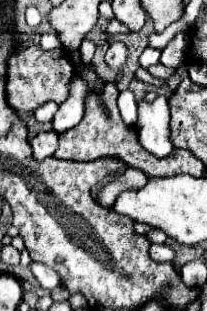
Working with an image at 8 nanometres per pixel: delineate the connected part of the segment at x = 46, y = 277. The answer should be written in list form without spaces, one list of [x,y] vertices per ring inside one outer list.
[[[32,263],[30,269],[32,269],[32,273],[36,275],[36,279],[40,281],[40,285],[42,285],[44,289],[54,289],[56,283],[60,283],[60,275],[58,275],[54,269],[50,269],[48,265]]]

